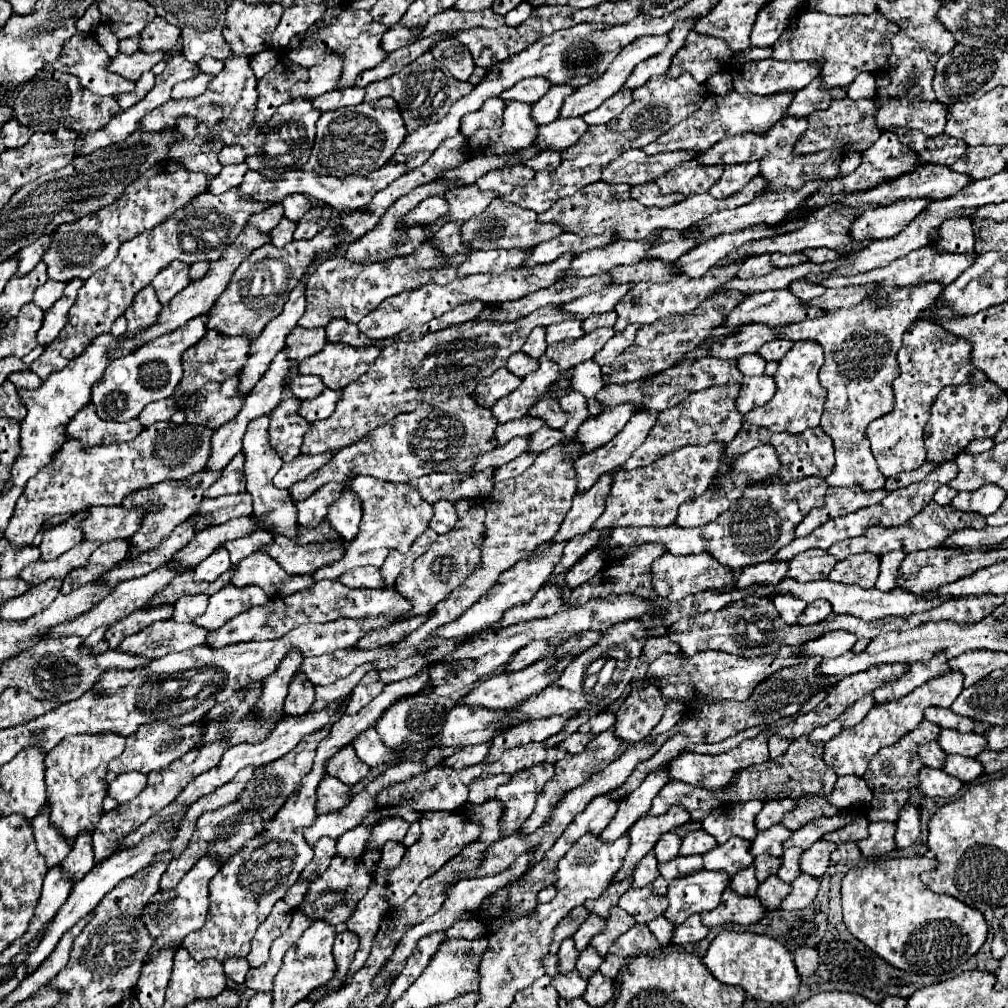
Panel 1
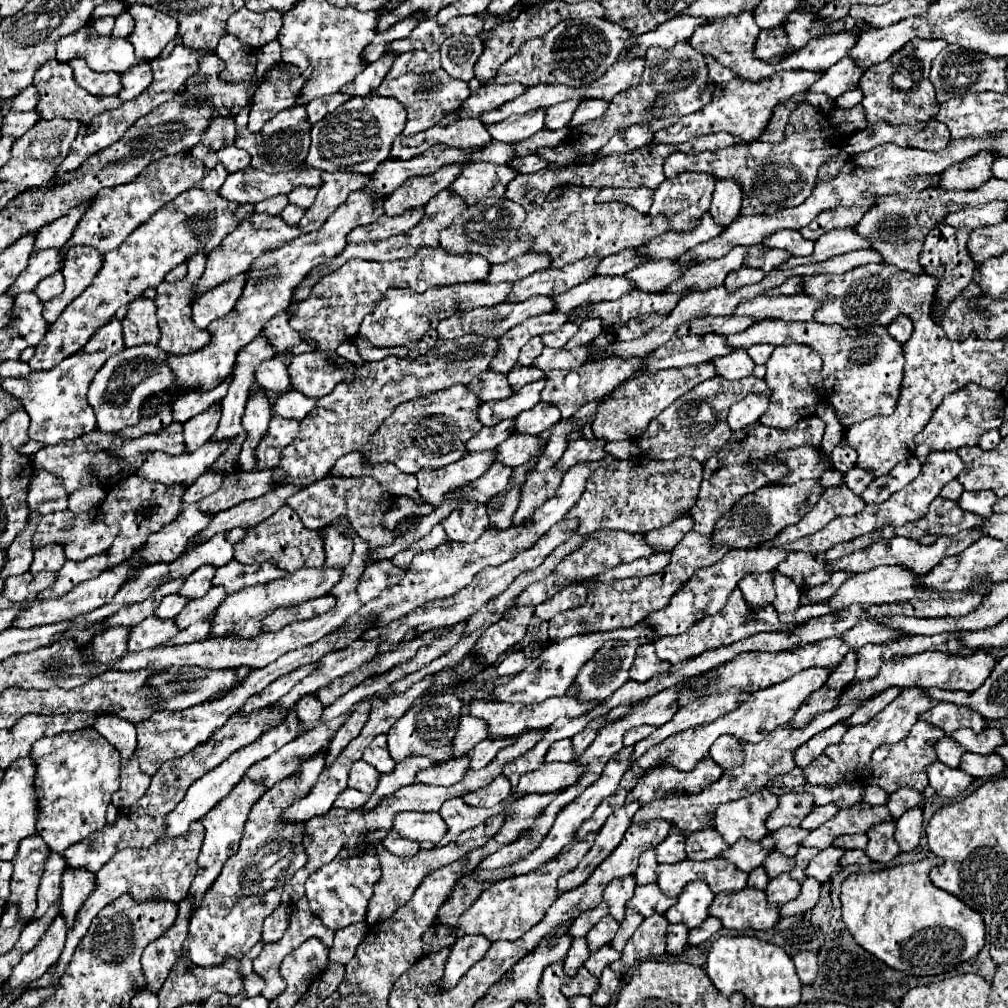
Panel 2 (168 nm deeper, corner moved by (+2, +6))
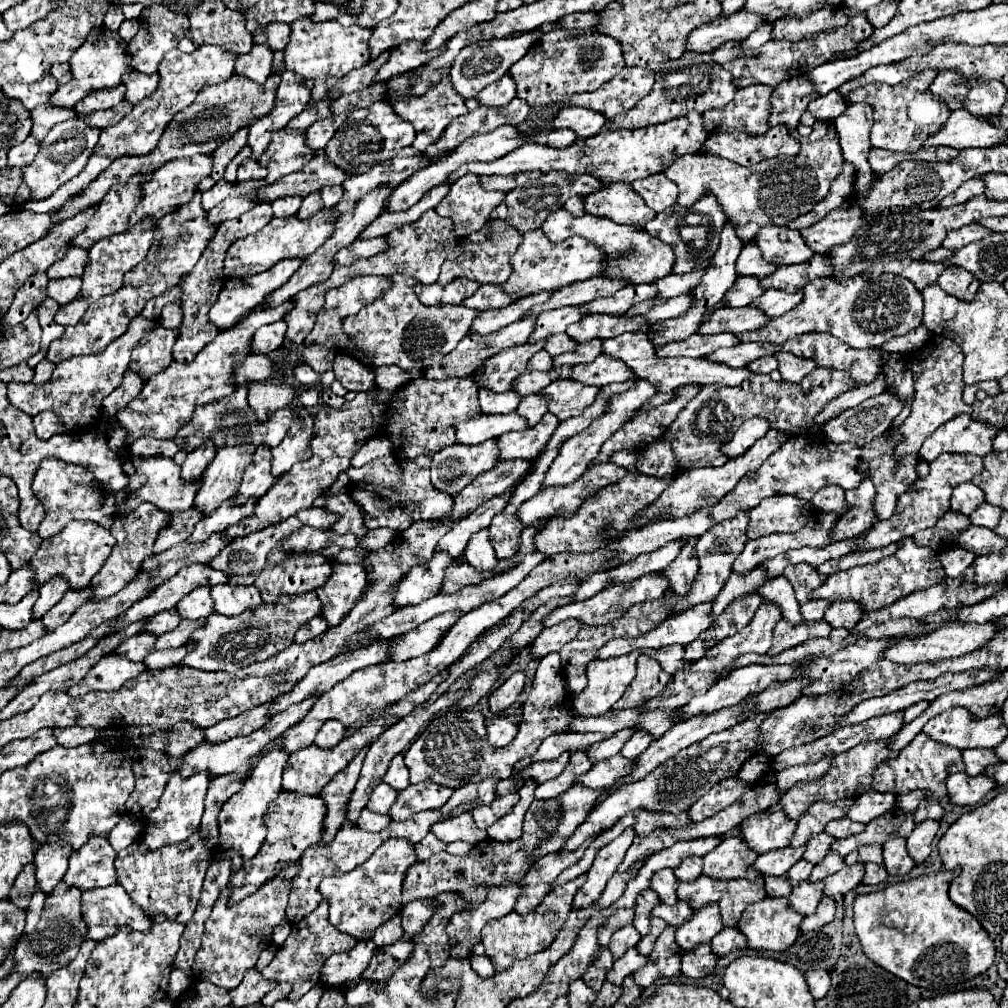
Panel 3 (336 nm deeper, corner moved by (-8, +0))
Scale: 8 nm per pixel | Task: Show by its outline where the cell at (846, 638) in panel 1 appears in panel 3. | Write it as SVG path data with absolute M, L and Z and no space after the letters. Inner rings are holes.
M948 622L940 630L928 634L928 636L918 636L918 638L900 638L896 640L888 650L886 658L898 664L916 664L916 662L932 662L932 660L942 660L942 658L958 658L968 652L974 652L982 646L986 646L1002 628L996 626L994 622L986 624L962 624L962 622Z

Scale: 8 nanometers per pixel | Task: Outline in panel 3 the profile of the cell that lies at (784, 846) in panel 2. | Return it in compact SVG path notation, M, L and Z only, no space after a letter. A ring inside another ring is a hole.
M818 834L818 836L812 836L808 842L806 842L806 852L804 852L804 860L812 862L812 864L818 864L828 852L830 852L830 844L834 844L834 836L830 834Z

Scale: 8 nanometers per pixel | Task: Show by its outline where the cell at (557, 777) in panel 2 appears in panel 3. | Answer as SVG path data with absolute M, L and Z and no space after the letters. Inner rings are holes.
M616 754L610 760L602 760L596 766L592 766L592 770L586 772L584 776L580 776L578 782L588 786L588 788L594 788L594 790L608 788L614 782L618 782L620 778L628 776L632 772L634 764L636 764L636 760L630 760L630 758L624 758L622 754Z

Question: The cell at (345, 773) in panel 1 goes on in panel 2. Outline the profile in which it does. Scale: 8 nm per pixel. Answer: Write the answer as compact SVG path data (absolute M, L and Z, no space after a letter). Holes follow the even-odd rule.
M356 760L352 764L352 770L350 770L348 786L356 788L360 792L372 794L374 788L376 788L376 784L378 784L378 778L380 778L380 774L372 766L368 766L364 760Z

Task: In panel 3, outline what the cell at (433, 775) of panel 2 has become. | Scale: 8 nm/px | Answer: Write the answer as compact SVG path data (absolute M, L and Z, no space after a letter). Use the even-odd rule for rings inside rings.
M426 780L422 784L414 784L414 786L408 786L406 790L402 790L398 794L398 800L390 808L388 816L392 820L402 822L402 820L408 820L422 810L442 808L450 796L452 796L450 788L444 788L444 786L438 786L430 780Z

